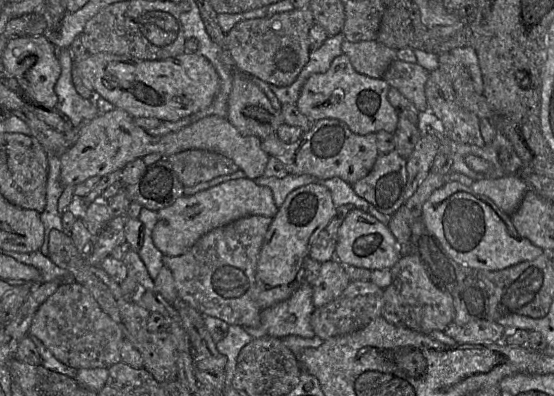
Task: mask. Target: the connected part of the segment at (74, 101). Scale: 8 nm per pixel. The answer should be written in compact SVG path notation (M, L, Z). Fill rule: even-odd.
M69 48L59 49L58 58L61 74L55 84L55 92L58 96L56 109L65 114L76 128L81 128L85 122L89 122L98 115L97 99L100 95L95 91L91 99L85 99L77 92L72 80L73 54Z

